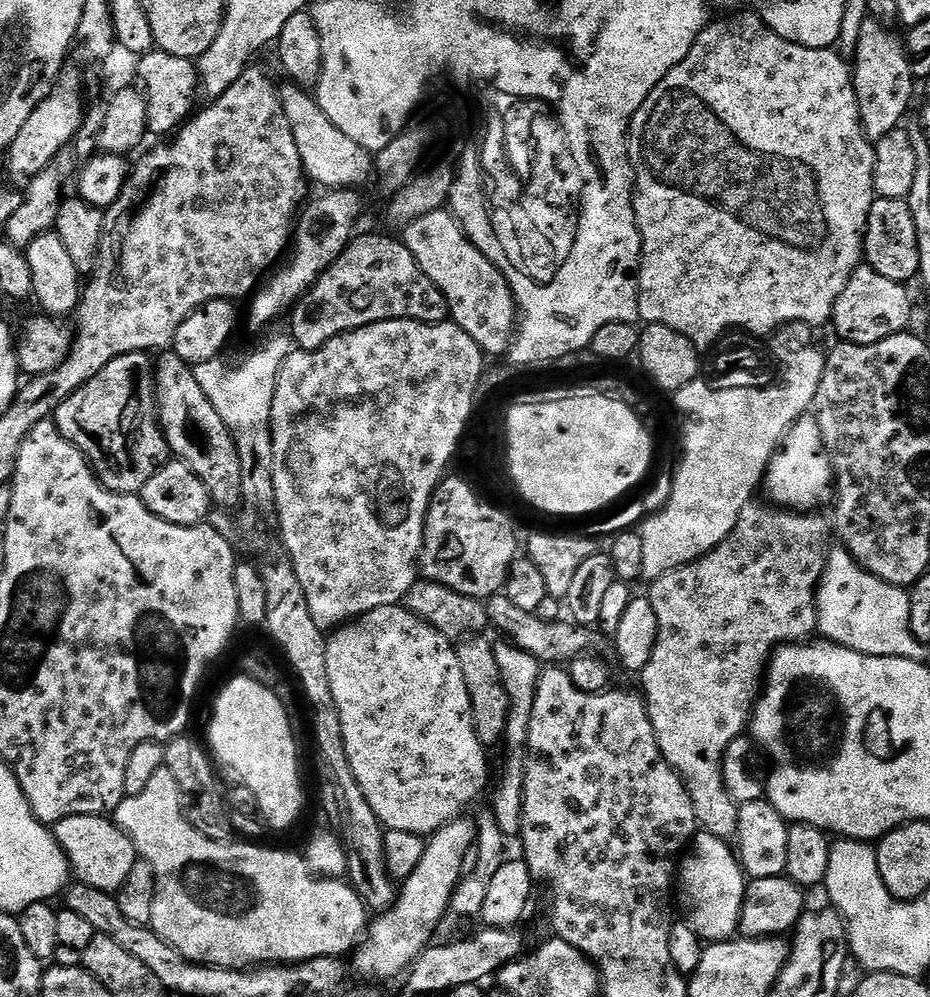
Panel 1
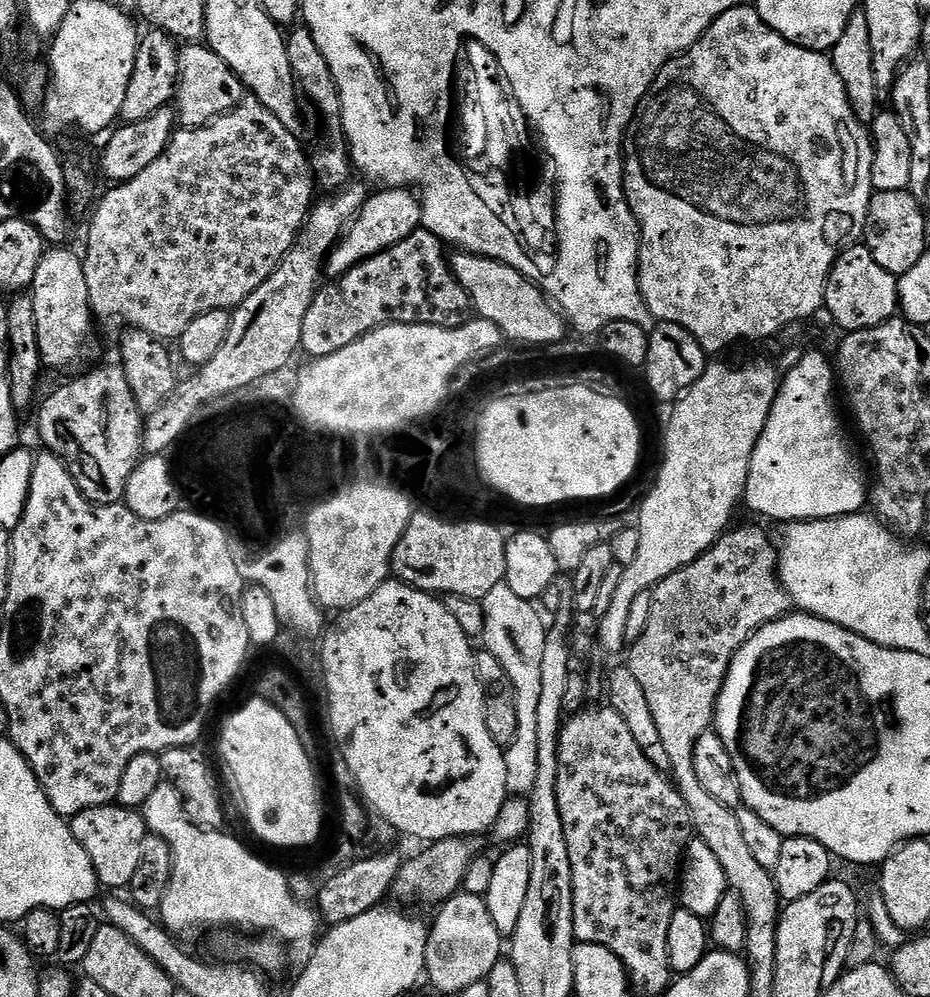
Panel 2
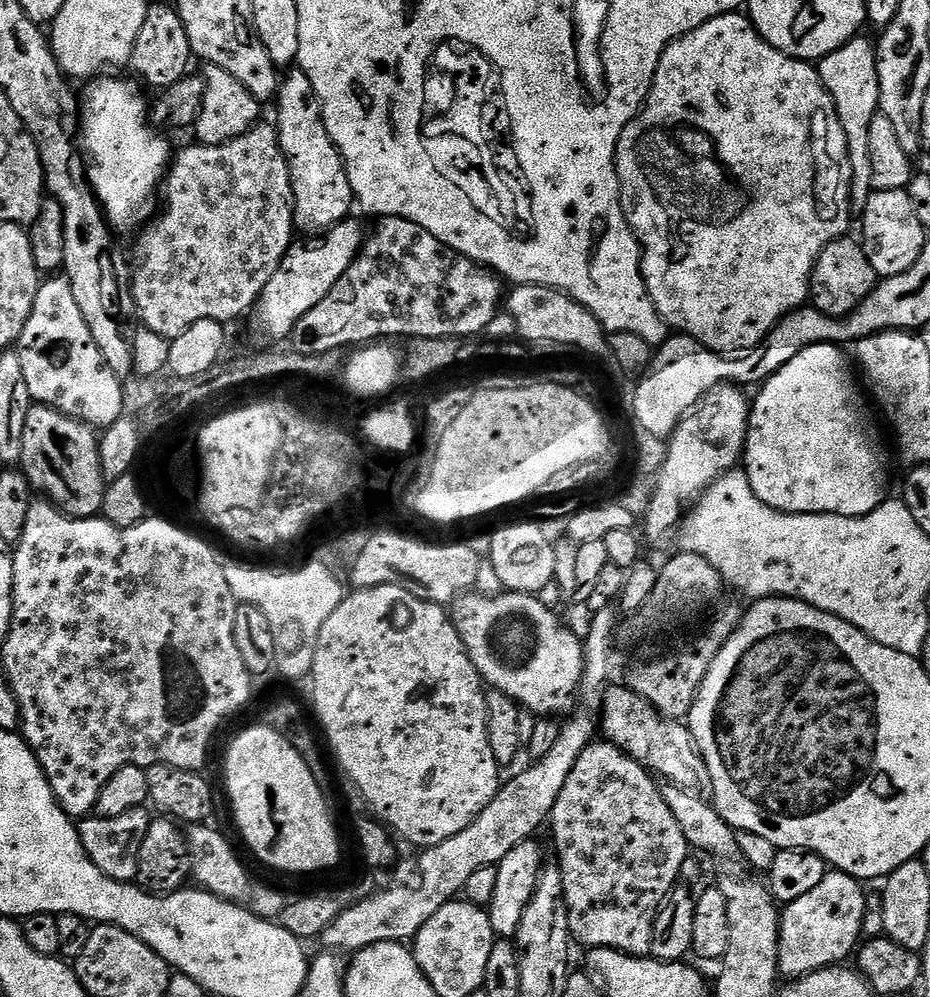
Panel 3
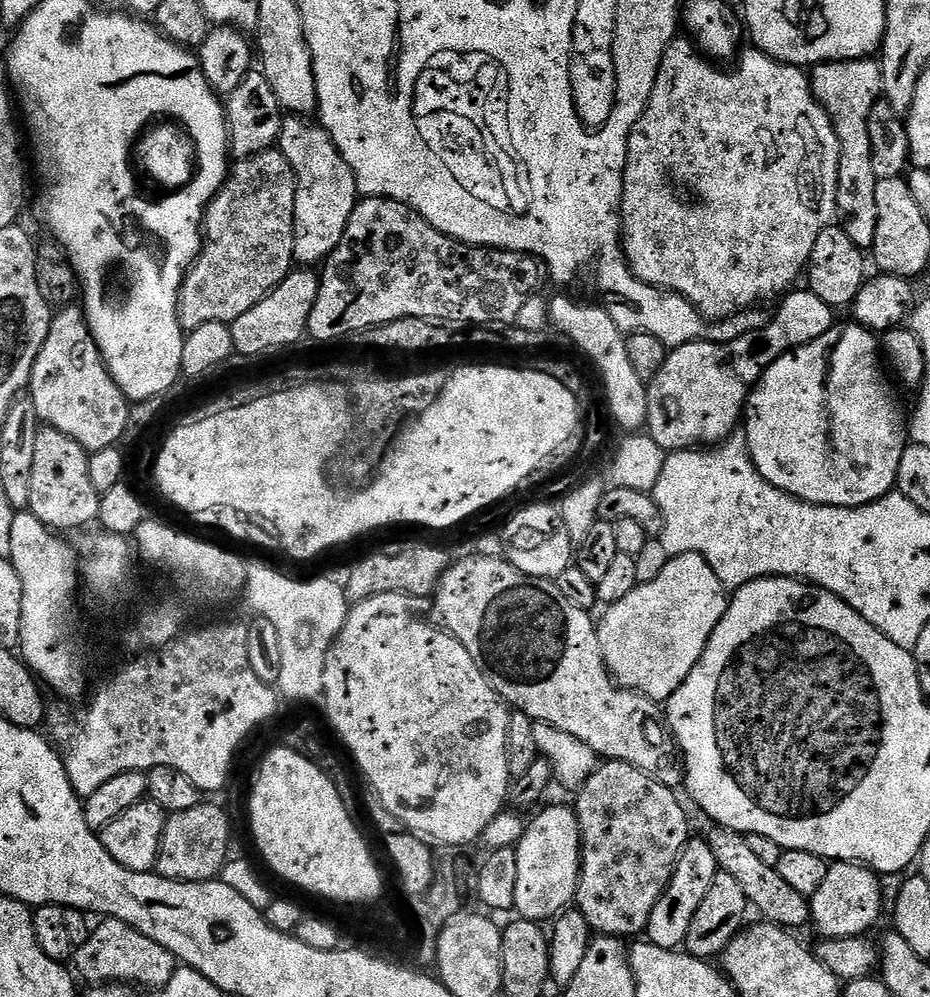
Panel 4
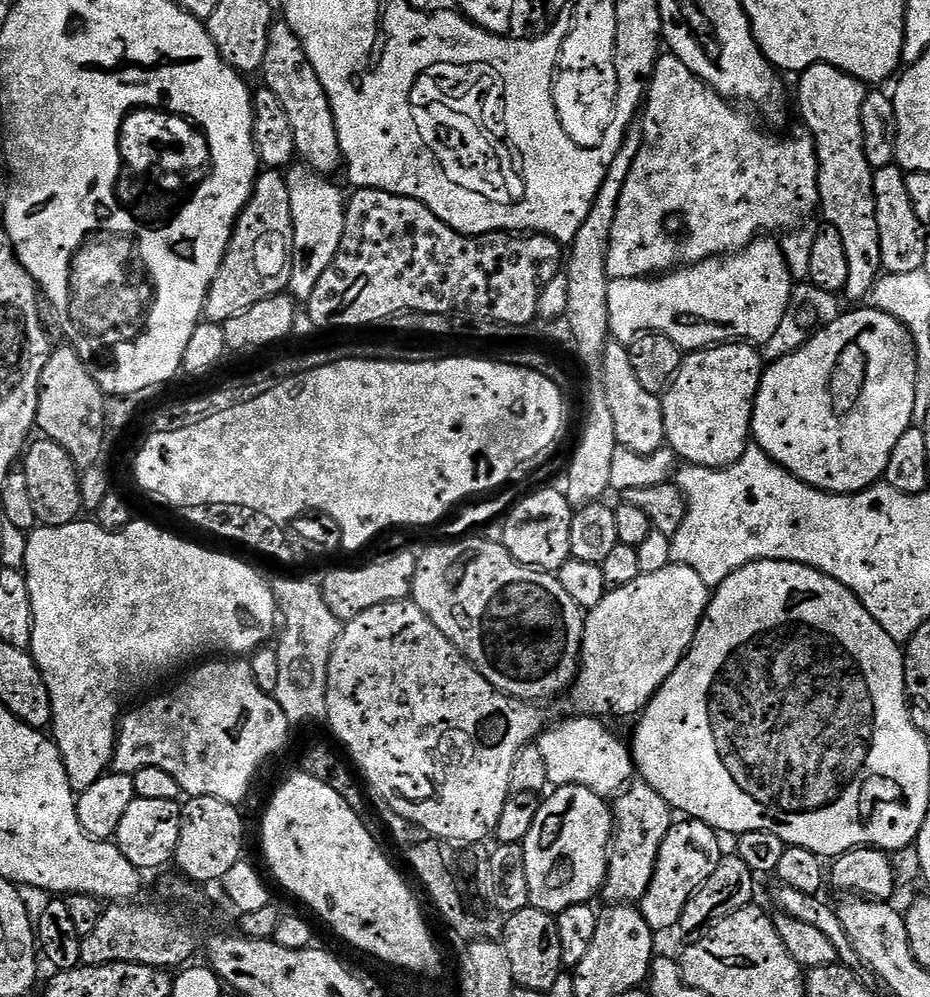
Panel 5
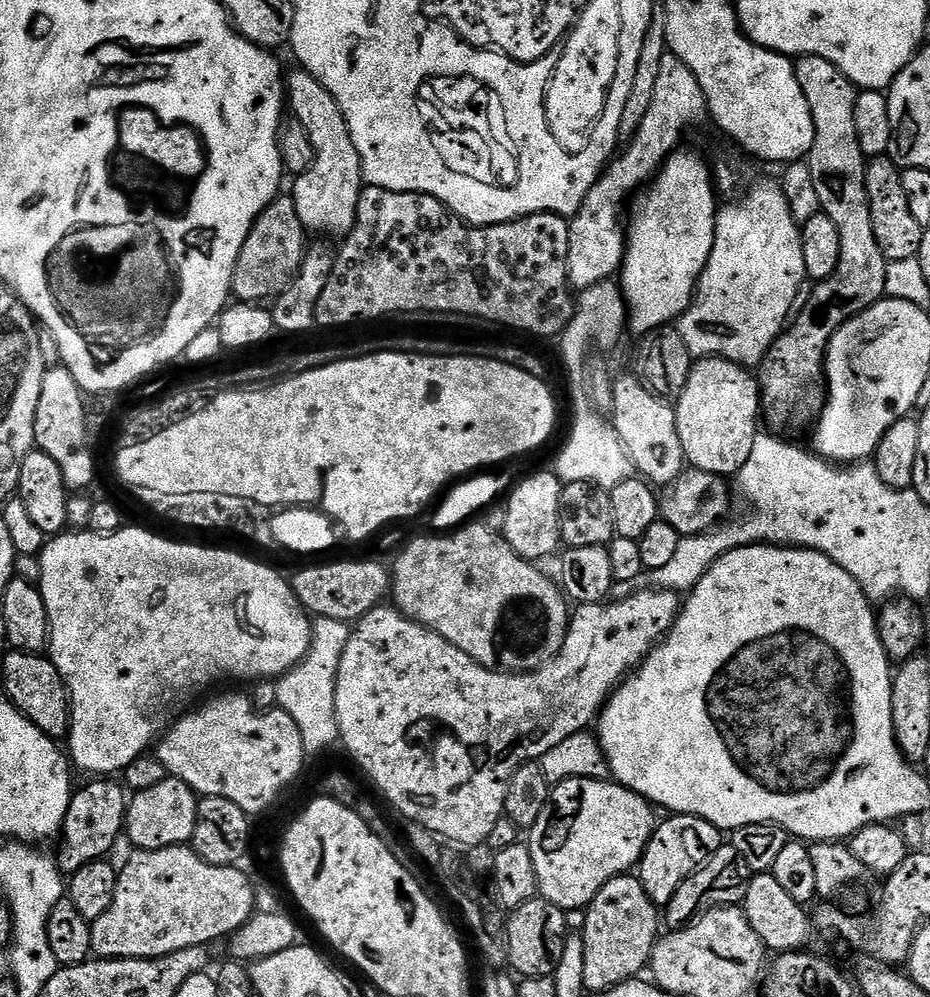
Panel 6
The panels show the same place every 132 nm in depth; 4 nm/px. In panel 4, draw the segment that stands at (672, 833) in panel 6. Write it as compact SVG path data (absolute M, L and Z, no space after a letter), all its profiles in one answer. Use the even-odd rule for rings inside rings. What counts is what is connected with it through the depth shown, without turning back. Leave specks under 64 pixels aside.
M689 839L688 845L680 852L676 869L670 878L670 886L662 894L658 906L654 906L654 914L650 914L647 943L675 949L684 945L686 934L690 934L690 922L694 922L694 914L698 914L698 906L702 906L702 898L706 898L710 891L717 871L714 852L710 850L707 839Z

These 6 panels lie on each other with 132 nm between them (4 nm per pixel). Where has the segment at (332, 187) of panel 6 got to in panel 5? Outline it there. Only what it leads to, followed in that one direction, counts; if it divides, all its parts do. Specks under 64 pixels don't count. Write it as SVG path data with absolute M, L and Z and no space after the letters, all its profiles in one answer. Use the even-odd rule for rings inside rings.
M273 23L270 42L266 46L263 76L263 87L269 88L278 98L278 102L282 102L282 110L286 110L290 118L297 157L315 172L336 174L332 172L341 171L338 126L334 120L334 110L330 110L330 98L326 98L326 90L322 90L322 81L314 71L314 66L310 66L310 58L306 58L306 50L302 42L298 42L298 34L294 34L294 30L290 30L288 24Z

